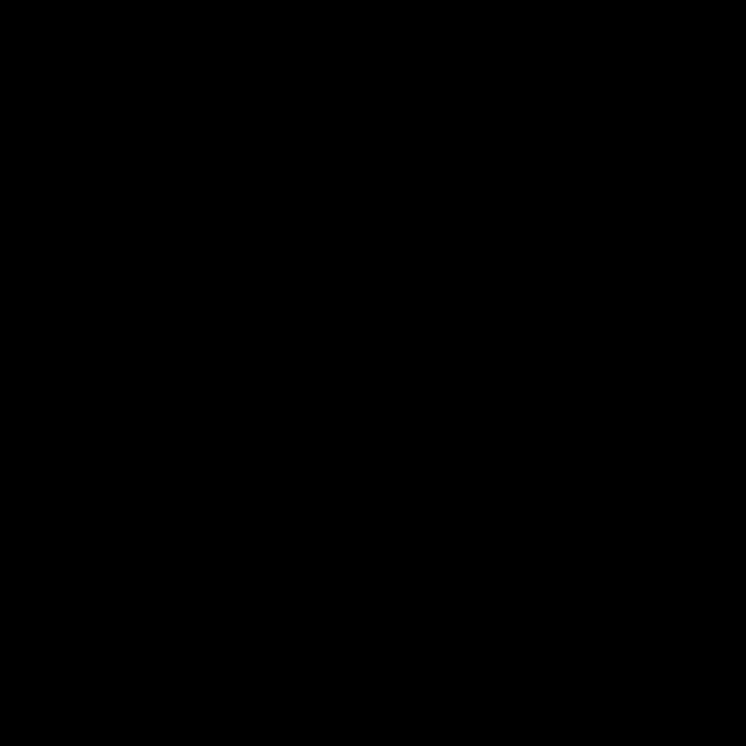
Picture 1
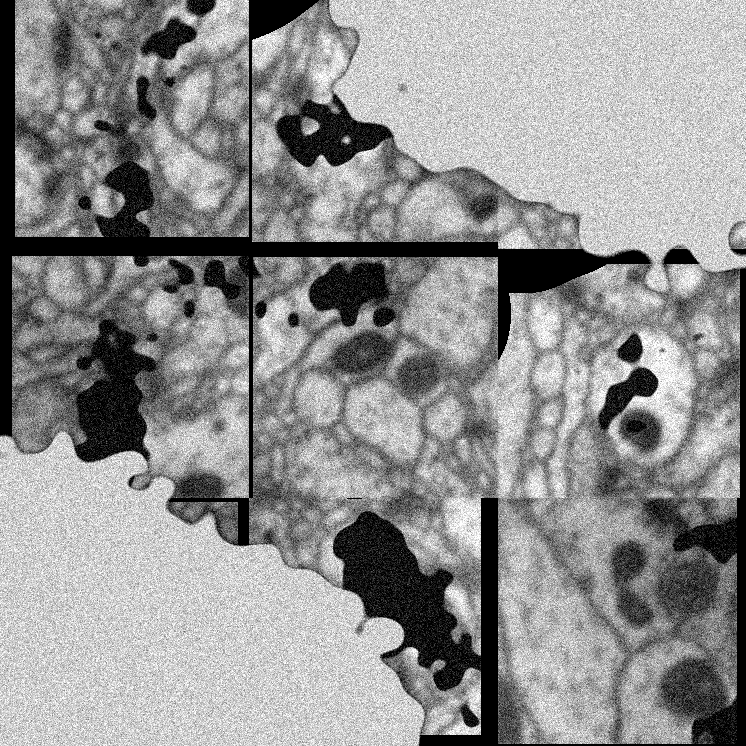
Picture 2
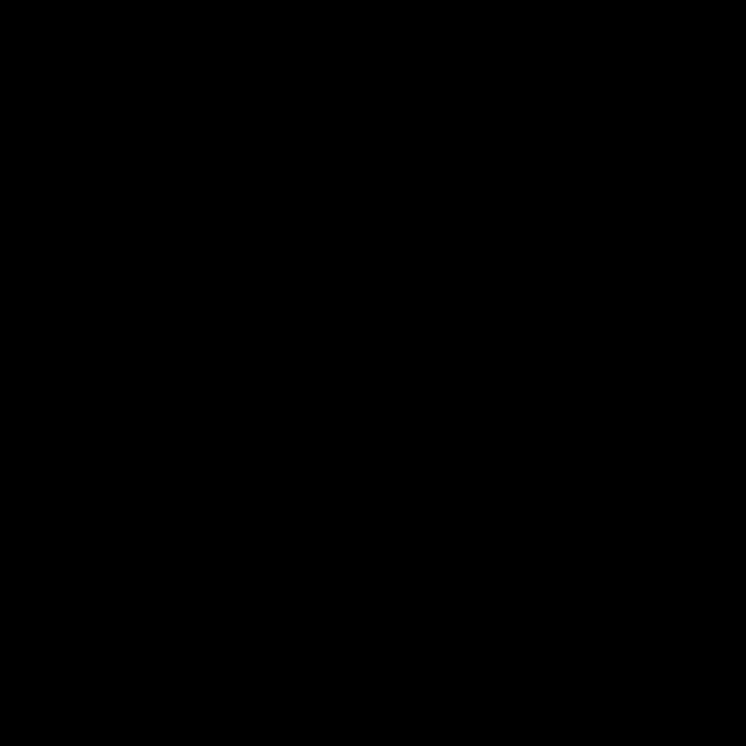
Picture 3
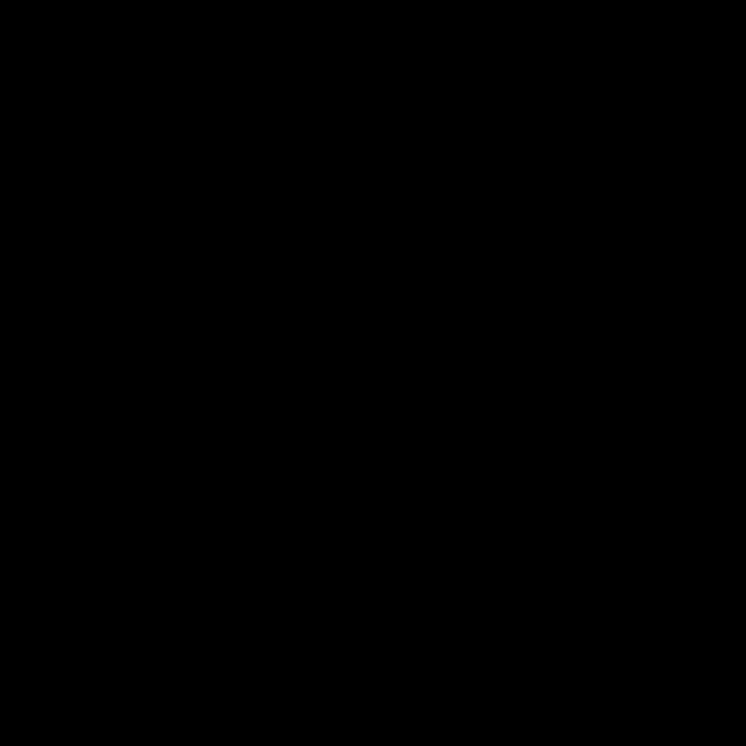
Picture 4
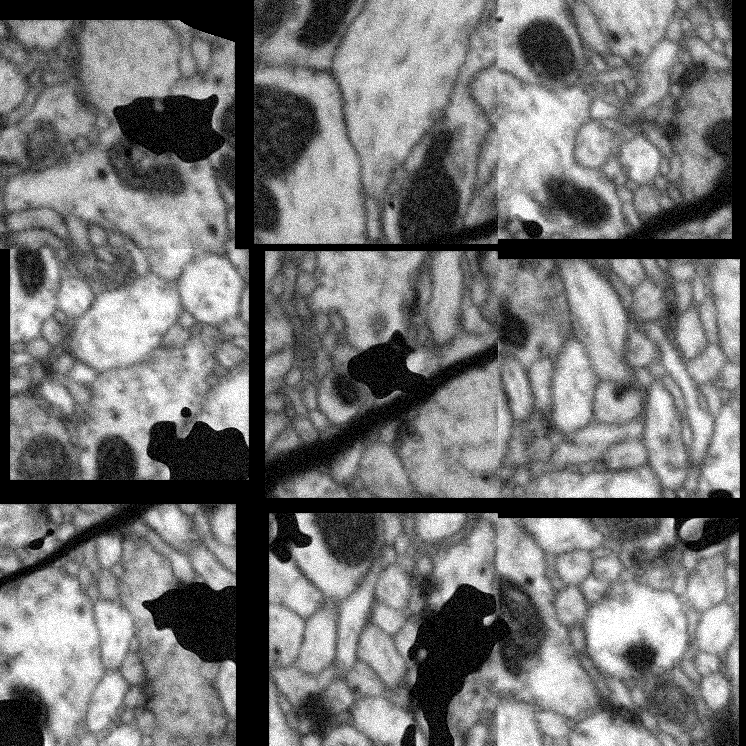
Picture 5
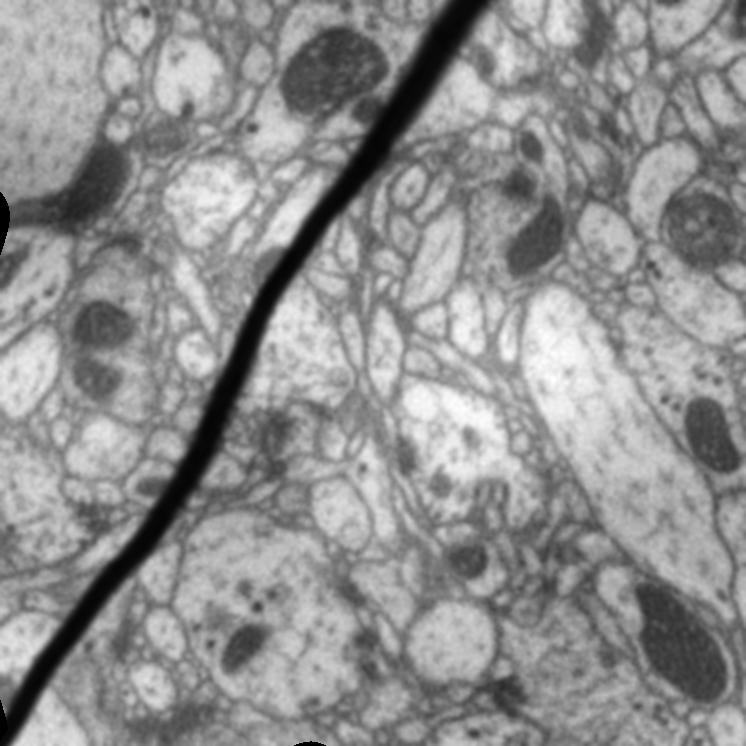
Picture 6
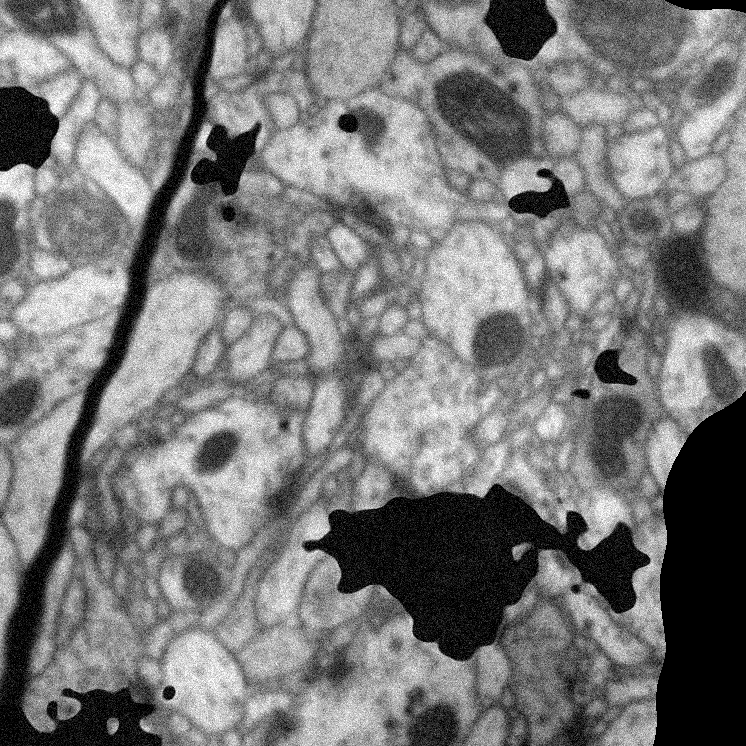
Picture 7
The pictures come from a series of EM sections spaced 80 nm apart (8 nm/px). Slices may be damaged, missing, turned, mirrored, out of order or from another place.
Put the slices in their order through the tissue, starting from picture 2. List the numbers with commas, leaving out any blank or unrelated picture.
2, 5, 6, 7

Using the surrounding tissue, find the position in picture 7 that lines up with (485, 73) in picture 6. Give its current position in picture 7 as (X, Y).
(269, 136)

